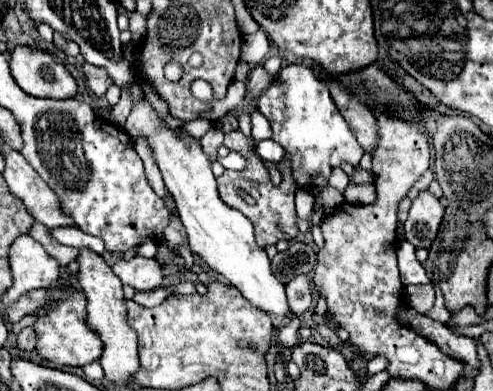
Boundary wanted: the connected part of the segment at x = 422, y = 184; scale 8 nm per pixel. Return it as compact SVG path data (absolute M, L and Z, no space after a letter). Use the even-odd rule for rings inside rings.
M428 169L428 171L426 171L426 173L424 173L424 175L422 175L422 177L420 177L416 183L414 183L414 187L408 191L408 197L410 197L410 199L414 199L414 197L416 197L420 191L428 189L428 185L432 183L432 179L434 179L434 175L432 175L432 171Z

